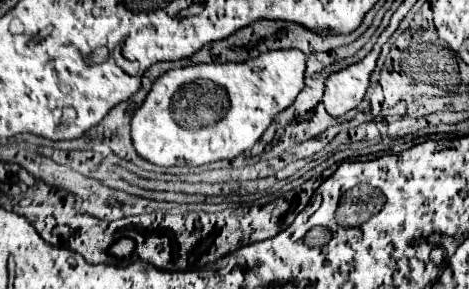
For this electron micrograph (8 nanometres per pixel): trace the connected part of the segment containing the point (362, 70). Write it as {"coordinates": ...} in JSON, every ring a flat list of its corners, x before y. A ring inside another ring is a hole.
{"coordinates":[[388,27,388,31,378,39,378,43,374,45,374,49,368,53,366,59,350,65,338,73,332,73,326,79,324,107,332,117,348,113,362,101,362,97,366,95,366,89,368,89,368,79,376,67,380,47,392,35,392,31,394,31,394,27]]}

